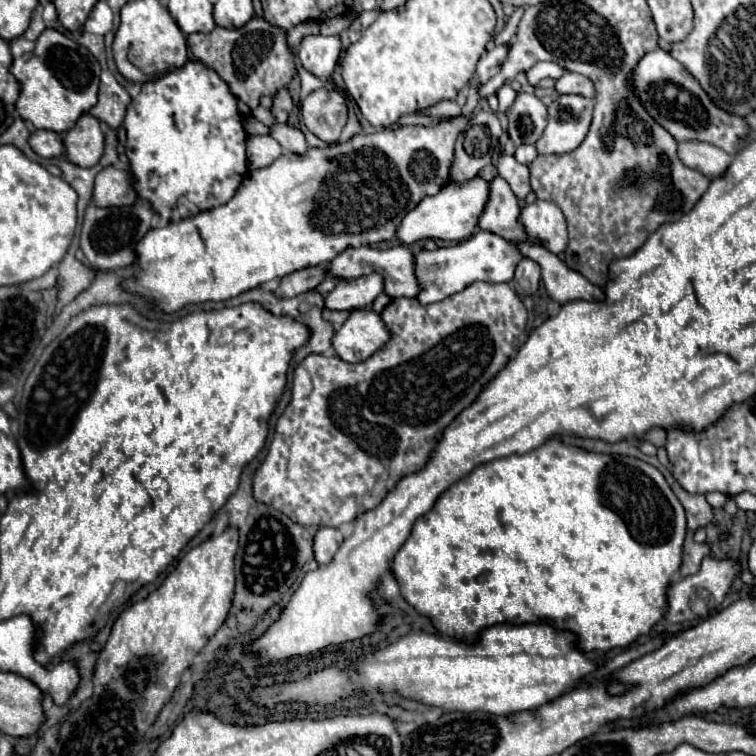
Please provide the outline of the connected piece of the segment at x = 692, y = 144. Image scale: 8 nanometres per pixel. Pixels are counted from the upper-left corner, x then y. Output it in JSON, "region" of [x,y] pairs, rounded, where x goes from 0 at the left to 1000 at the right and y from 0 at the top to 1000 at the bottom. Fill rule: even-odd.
{"region":[[[898,187],[896,202],[909,221],[922,224],[935,237],[954,234],[970,213],[964,202],[956,202],[956,197],[935,189],[922,189],[922,187]]]}

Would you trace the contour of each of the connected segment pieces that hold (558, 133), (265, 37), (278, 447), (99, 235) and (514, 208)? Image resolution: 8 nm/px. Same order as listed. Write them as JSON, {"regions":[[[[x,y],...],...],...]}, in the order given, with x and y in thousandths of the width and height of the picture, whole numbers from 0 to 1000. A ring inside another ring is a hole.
{"regions":[[[[739,126],[726,139],[726,165],[710,187],[710,200],[753,202],[774,184],[784,149],[784,131],[771,126]]],[[[335,22],[319,38],[284,36],[279,44],[255,44],[247,49],[253,70],[274,89],[284,91],[290,102],[306,115],[306,120],[337,144],[348,126],[364,126],[369,118],[380,118],[390,91],[390,67],[380,57],[380,41],[353,30],[348,22]]],[[[623,374],[618,377],[618,382],[589,393],[586,398],[570,401],[570,403],[557,403],[552,396],[541,396],[541,393],[525,393],[520,396],[504,414],[507,425],[512,427],[515,438],[517,438],[517,451],[501,462],[499,467],[493,467],[485,478],[478,480],[459,480],[448,472],[430,472],[430,470],[406,470],[401,475],[401,480],[396,480],[396,485],[390,488],[388,496],[388,525],[385,533],[380,536],[377,546],[369,552],[366,565],[364,565],[364,578],[356,589],[356,599],[348,610],[348,615],[340,620],[337,631],[335,631],[335,652],[337,660],[369,673],[372,679],[377,679],[380,684],[385,684],[385,689],[396,692],[396,694],[422,694],[422,697],[451,697],[454,692],[467,692],[475,681],[480,681],[483,676],[496,673],[507,657],[512,652],[517,652],[517,647],[522,647],[525,636],[536,628],[544,628],[554,620],[562,618],[562,612],[570,607],[573,594],[578,591],[586,567],[612,544],[618,541],[631,522],[642,515],[644,507],[649,507],[657,493],[673,480],[673,475],[681,470],[684,459],[687,459],[687,448],[694,438],[694,427],[697,427],[697,409],[689,401],[689,396],[676,385],[676,380],[671,374]]],[[[184,263],[171,274],[134,276],[128,271],[118,271],[110,290],[110,300],[107,300],[107,332],[112,335],[115,351],[126,358],[163,356],[163,353],[179,351],[181,345],[179,324],[200,303],[202,284],[205,284],[205,276],[200,274],[194,263]]],[[[655,234],[649,239],[649,255],[647,255],[647,269],[639,279],[639,284],[634,287],[634,300],[639,306],[655,308],[671,319],[679,321],[710,321],[713,316],[702,316],[697,311],[697,306],[692,303],[692,298],[687,298],[687,266],[684,261],[676,255],[676,247],[671,245],[671,239],[665,239],[665,234]]]]}

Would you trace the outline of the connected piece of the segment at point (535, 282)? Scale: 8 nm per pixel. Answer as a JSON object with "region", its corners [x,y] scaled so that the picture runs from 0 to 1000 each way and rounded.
{"region":[[[692,340],[681,356],[681,366],[679,366],[679,380],[681,388],[687,393],[697,393],[705,390],[713,382],[713,372],[716,372],[716,353],[713,348],[708,348],[700,340]]]}

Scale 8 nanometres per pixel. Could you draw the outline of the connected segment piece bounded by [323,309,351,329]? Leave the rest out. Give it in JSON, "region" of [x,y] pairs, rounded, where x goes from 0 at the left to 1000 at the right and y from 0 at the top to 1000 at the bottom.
{"region":[[[430,409],[430,411],[427,411],[427,419],[430,419],[433,425],[438,425],[446,435],[459,425],[462,417],[464,417],[462,411],[438,411],[438,409]]]}

